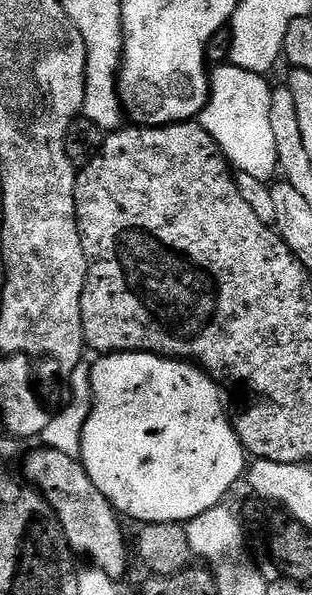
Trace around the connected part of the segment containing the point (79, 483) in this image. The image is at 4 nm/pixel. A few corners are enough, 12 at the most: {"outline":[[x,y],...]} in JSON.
{"outline":[[37,446],[23,476],[69,547],[120,578],[122,517],[78,457]]}

